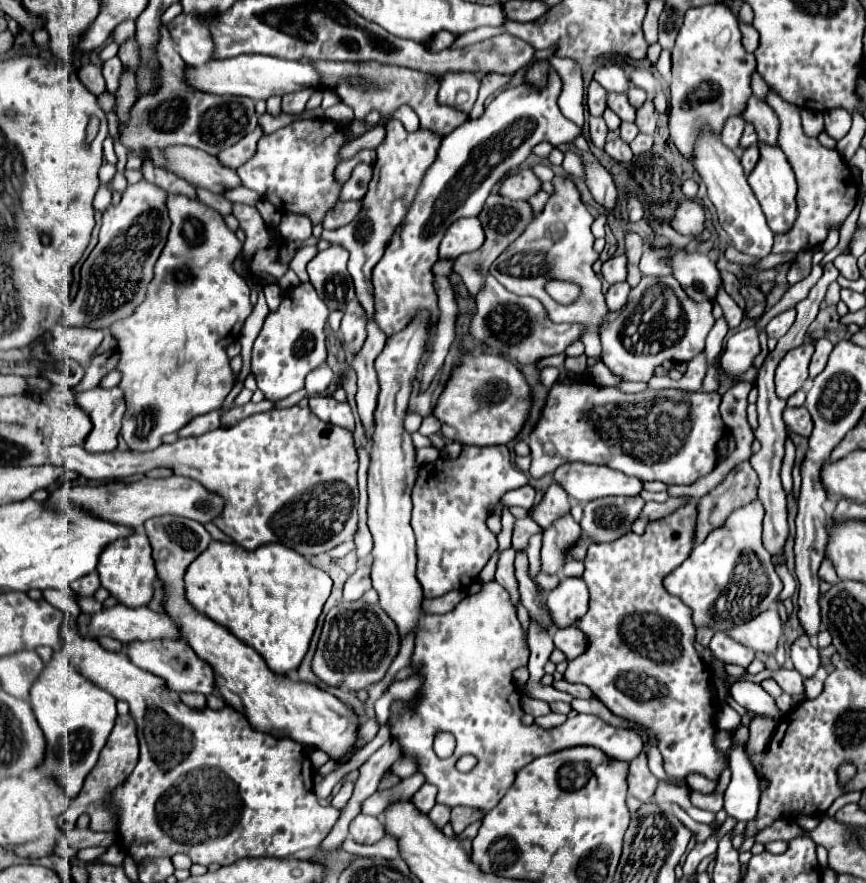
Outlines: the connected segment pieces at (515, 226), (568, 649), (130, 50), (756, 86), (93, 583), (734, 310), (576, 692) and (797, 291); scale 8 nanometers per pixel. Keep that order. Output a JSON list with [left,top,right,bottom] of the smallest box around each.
[[453,191,531,275],[553,627,587,661],[119,39,139,71],[751,73,769,101],[71,571,99,595],[717,287,743,329],[553,679,595,699],[757,265,823,329]]

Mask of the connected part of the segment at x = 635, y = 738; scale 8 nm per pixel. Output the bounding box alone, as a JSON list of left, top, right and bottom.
[389,581,643,813]

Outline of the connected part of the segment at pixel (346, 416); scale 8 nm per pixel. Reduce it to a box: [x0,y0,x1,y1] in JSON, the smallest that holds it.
[309,397,355,433]

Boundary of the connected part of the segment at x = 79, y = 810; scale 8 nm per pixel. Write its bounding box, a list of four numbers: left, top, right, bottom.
[63,713,139,831]

